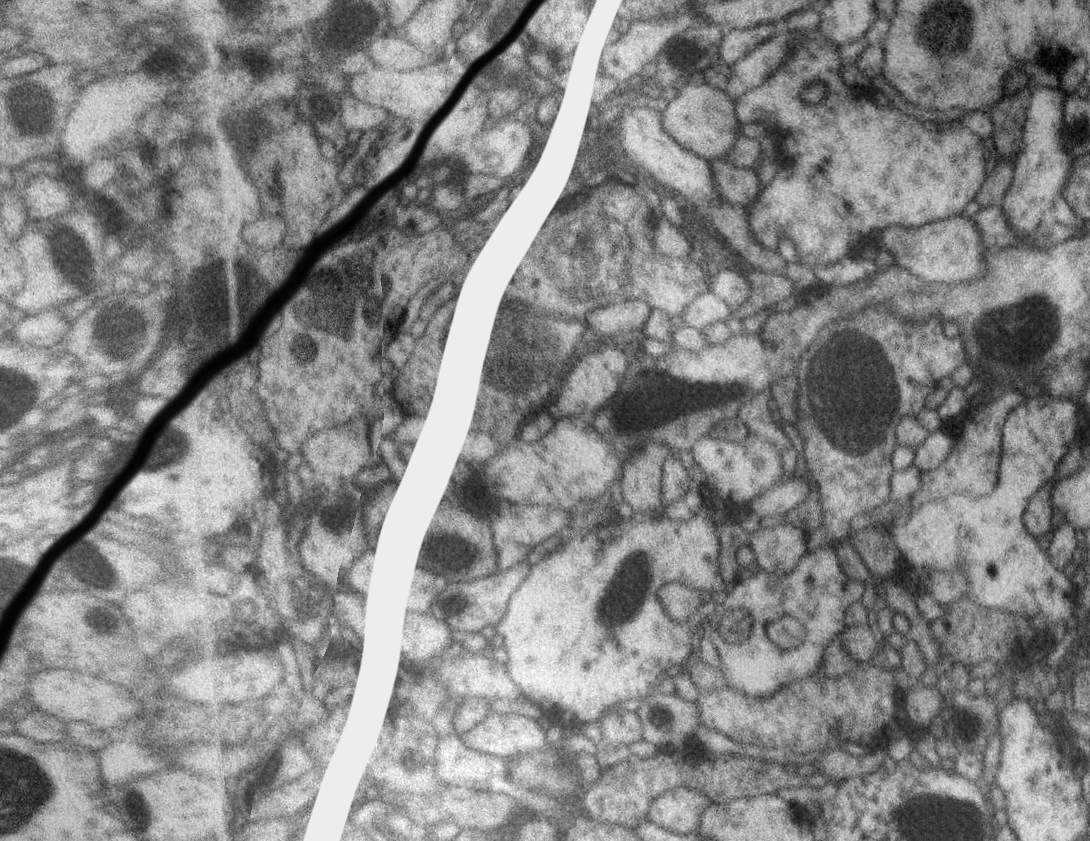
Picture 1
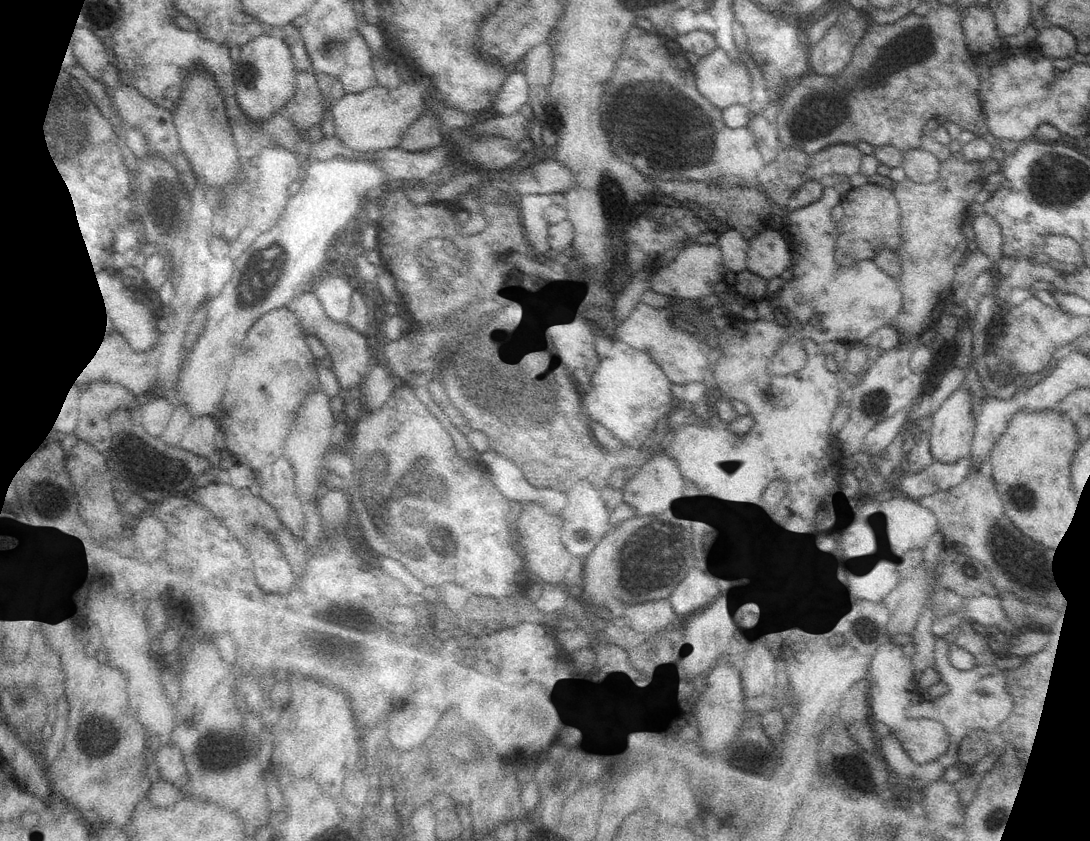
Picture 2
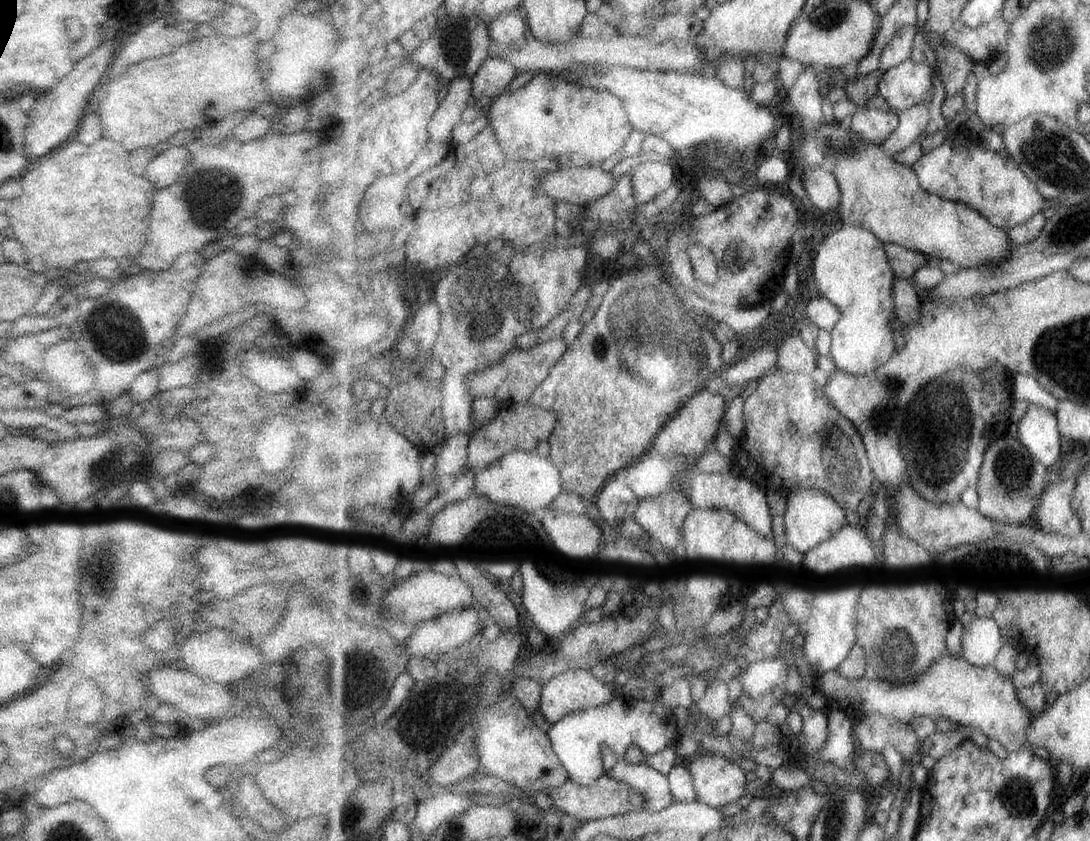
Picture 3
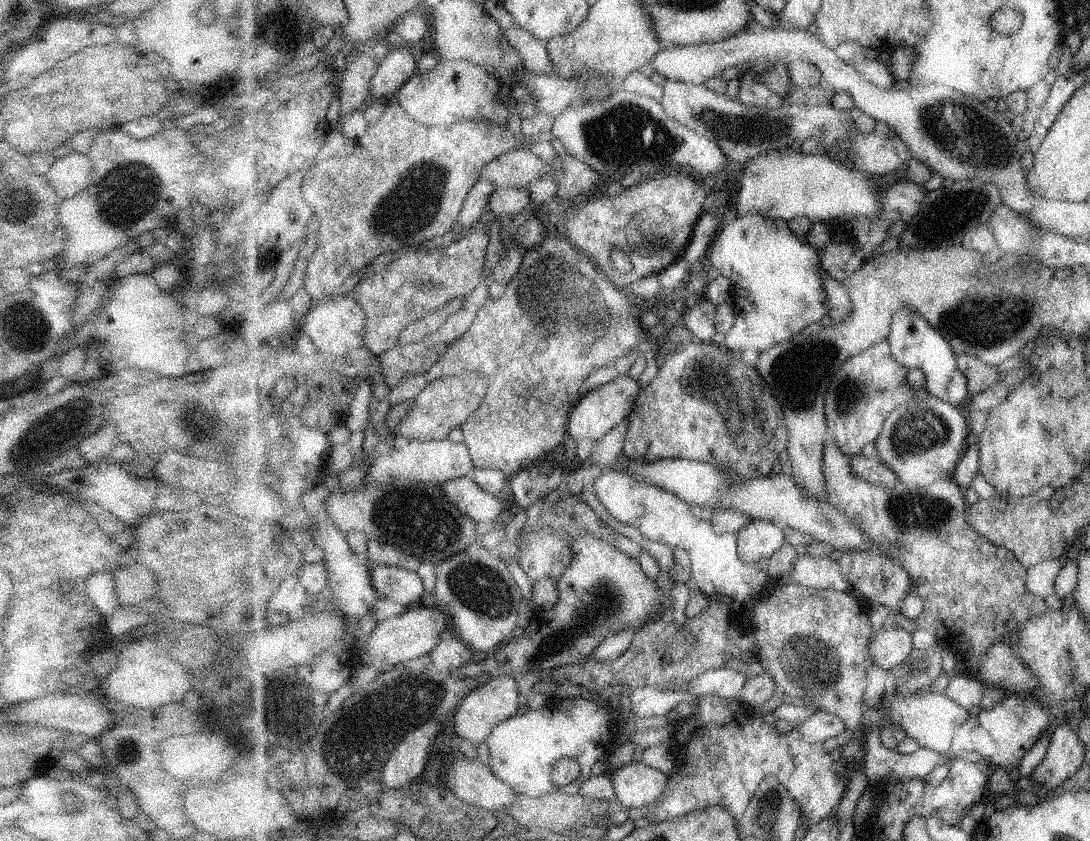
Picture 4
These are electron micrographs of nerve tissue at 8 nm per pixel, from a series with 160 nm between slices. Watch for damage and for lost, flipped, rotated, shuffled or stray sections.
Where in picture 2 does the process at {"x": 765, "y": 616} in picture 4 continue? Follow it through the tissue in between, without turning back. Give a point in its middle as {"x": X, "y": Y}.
{"x": 871, "y": 219}

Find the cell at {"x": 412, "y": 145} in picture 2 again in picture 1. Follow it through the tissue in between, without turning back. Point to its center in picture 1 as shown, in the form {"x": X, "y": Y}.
{"x": 738, "y": 185}

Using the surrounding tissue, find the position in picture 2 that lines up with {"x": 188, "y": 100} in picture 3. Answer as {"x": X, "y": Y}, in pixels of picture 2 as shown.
{"x": 116, "y": 731}

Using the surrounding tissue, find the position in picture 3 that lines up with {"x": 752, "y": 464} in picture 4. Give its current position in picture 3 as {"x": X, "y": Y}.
{"x": 839, "y": 507}

